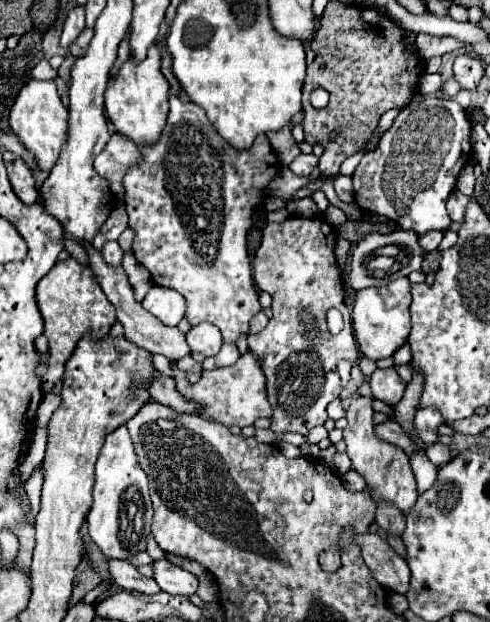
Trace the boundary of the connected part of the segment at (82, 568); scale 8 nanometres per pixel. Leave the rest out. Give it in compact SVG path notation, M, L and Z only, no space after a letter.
M81 562L77 568L77 576L75 576L75 586L73 586L73 594L71 594L71 606L77 604L89 590L93 590L97 584L101 582L101 574L95 572L95 568L89 562Z

